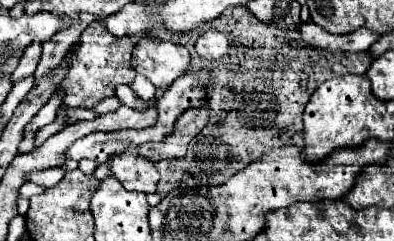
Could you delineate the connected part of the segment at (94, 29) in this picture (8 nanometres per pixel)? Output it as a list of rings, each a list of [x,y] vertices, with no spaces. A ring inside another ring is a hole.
[[[90,24],[82,36],[80,36],[80,42],[74,46],[72,54],[68,54],[68,74],[64,76],[64,82],[60,84],[58,90],[64,92],[64,98],[62,102],[66,106],[72,106],[72,108],[92,108],[100,98],[106,98],[106,96],[114,96],[114,90],[118,84],[130,84],[130,80],[136,76],[132,64],[130,64],[130,54],[132,54],[132,48],[136,46],[136,42],[140,42],[144,36],[148,34],[142,34],[142,36],[128,36],[128,38],[114,38],[112,34],[108,34],[108,30],[104,30],[104,26],[100,24]]]

